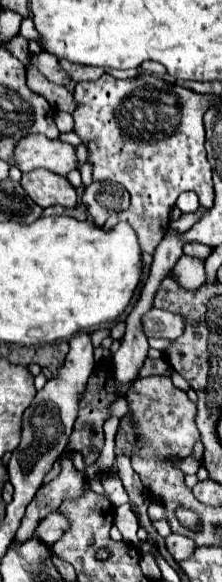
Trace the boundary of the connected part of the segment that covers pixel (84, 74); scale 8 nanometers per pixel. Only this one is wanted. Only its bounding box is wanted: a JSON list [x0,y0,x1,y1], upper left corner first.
[64,61,104,83]

